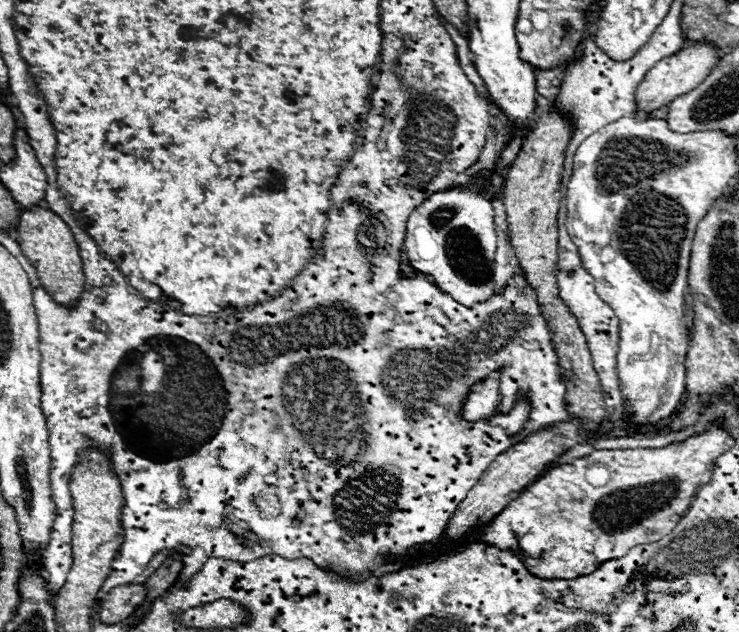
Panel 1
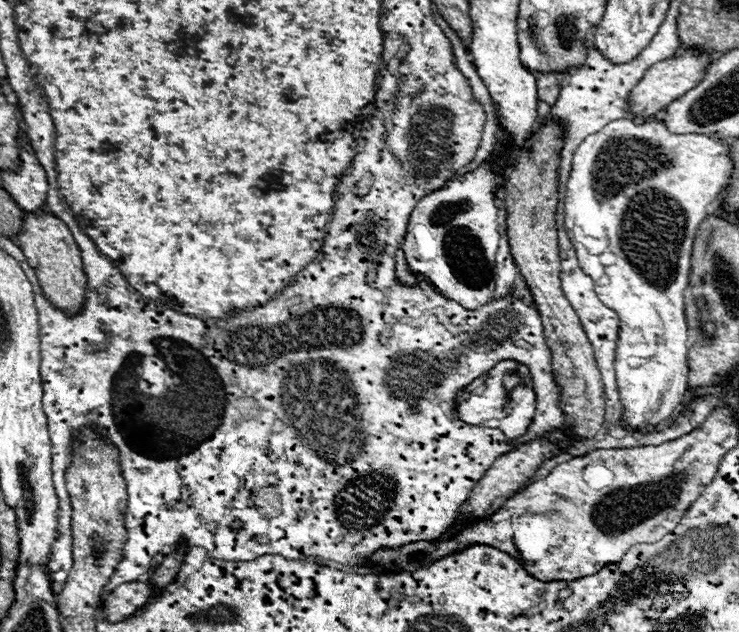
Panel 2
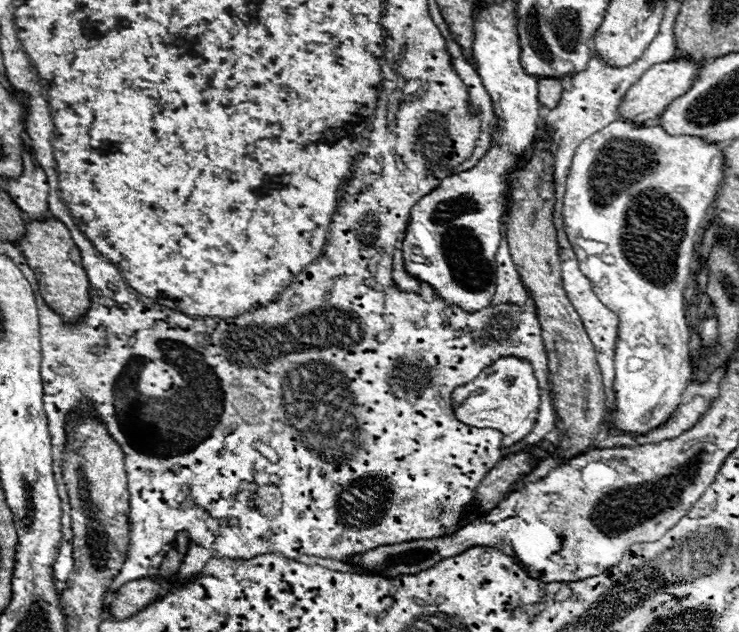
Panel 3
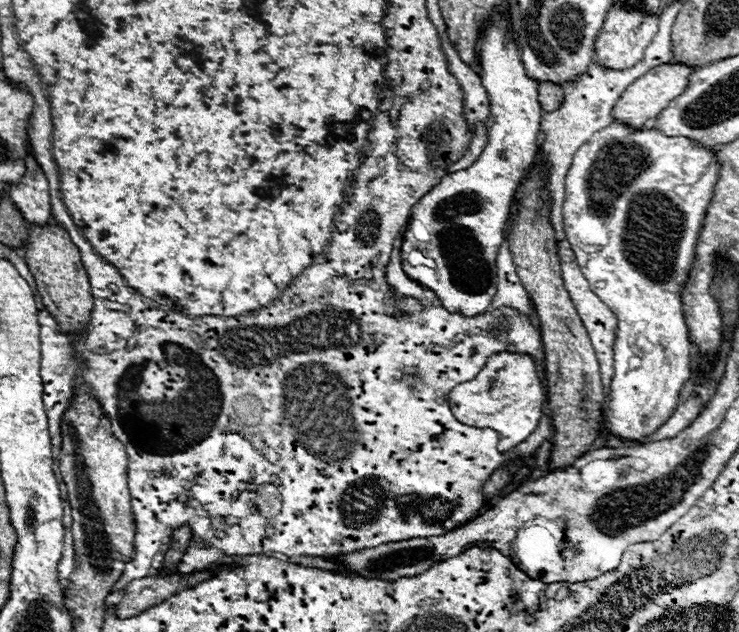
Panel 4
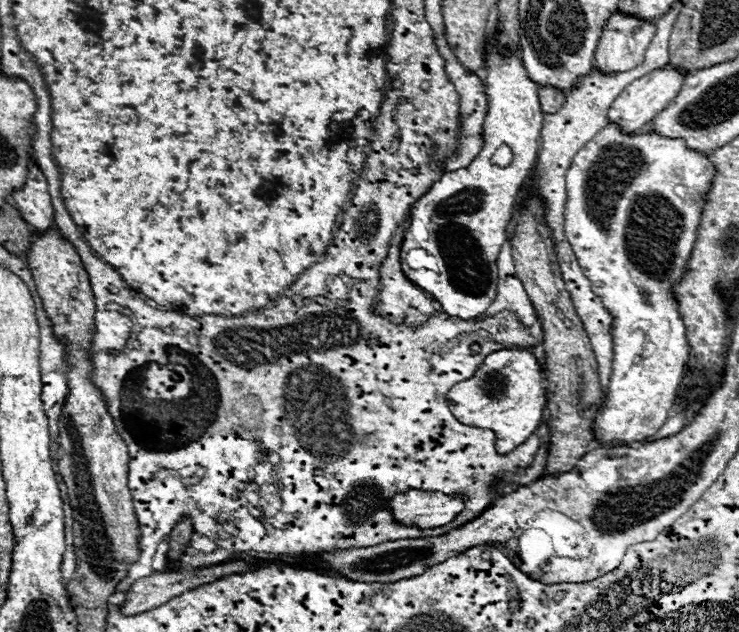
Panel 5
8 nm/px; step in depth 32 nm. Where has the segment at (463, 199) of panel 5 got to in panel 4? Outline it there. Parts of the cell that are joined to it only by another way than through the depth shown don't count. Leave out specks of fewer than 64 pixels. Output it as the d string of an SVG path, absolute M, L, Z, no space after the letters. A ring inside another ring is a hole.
M498 14L494 24L482 32L482 38L478 40L478 54L482 64L482 82L486 86L488 98L490 98L490 118L486 120L486 134L488 144L486 150L478 156L478 160L458 172L448 172L426 196L420 198L418 204L414 204L410 212L410 226L406 228L404 242L402 242L402 268L406 276L420 286L432 290L436 298L442 302L442 306L448 312L460 312L462 316L476 316L488 310L494 294L496 294L496 256L506 240L506 224L512 214L514 206L514 194L520 186L520 180L526 176L528 168L532 166L536 154L538 154L538 136L540 136L540 102L538 102L538 82L532 80L522 62L520 62L520 50L518 44L508 40L506 36L506 20ZM410 250L422 250L426 256L436 260L436 270L426 266L410 266L406 262L406 256Z

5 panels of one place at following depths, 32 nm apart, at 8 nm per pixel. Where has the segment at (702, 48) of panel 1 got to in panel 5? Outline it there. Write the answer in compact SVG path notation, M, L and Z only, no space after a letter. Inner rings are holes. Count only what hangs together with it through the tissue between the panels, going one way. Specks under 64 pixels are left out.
M664 68L664 70L654 70L648 76L642 76L640 80L632 82L630 86L626 86L620 96L612 102L612 106L608 108L608 118L610 124L616 124L622 128L622 132L636 132L638 128L642 128L648 120L652 120L660 110L664 110L668 106L668 102L678 94L682 82L684 82L686 74L680 74L674 68Z

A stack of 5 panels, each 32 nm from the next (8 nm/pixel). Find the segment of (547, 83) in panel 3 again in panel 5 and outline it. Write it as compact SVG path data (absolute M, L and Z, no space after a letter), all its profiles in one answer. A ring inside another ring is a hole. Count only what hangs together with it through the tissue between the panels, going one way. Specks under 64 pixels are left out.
M538 88L538 98L540 98L540 106L544 114L558 112L564 102L564 94L560 94L554 88Z

